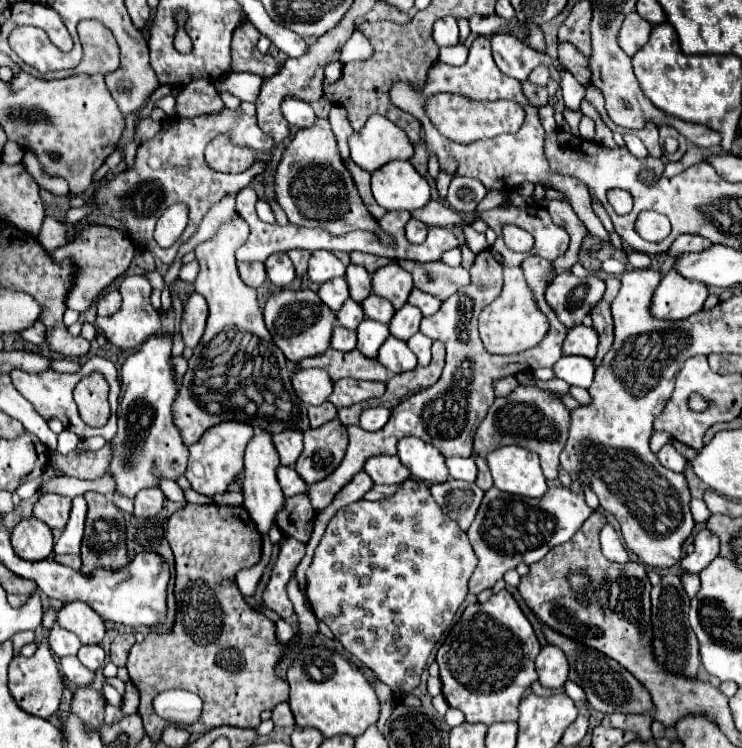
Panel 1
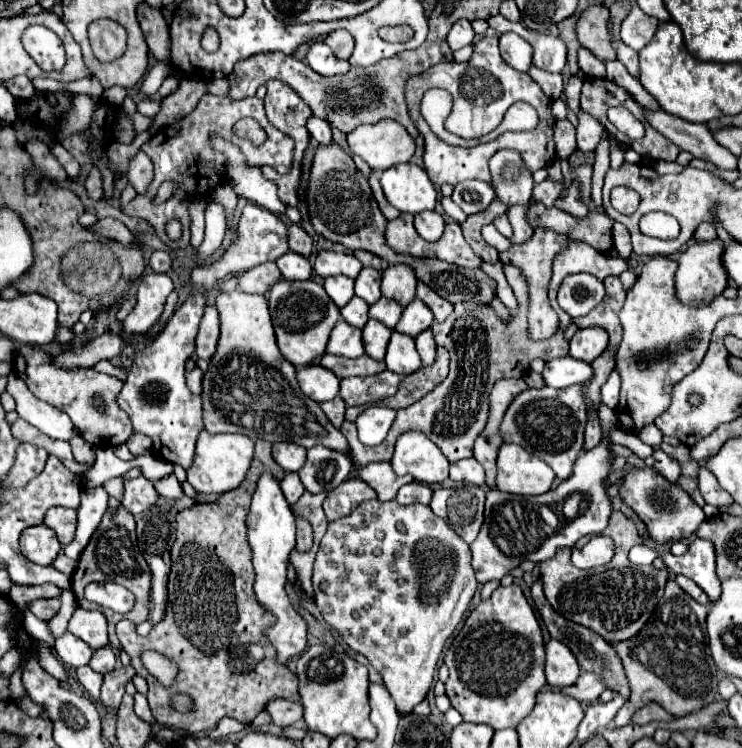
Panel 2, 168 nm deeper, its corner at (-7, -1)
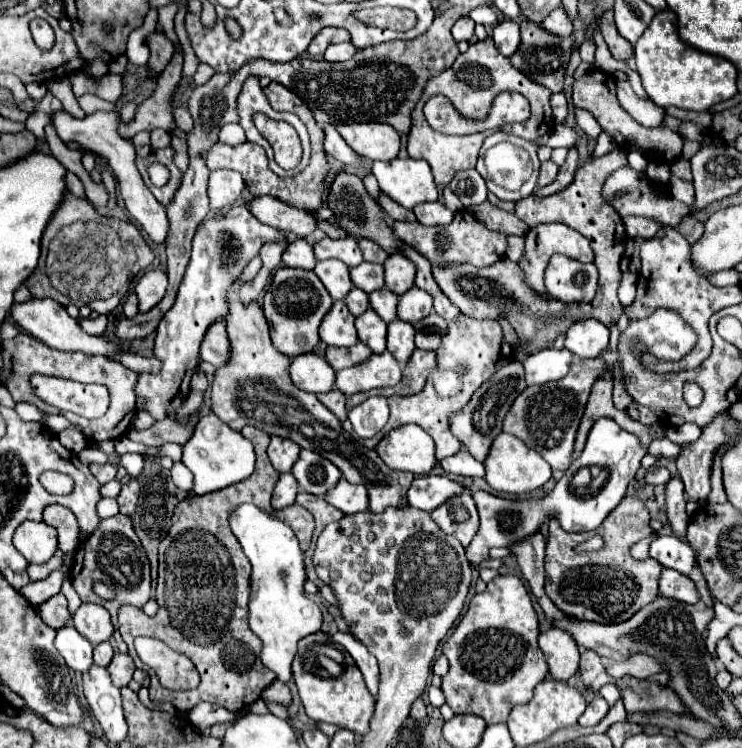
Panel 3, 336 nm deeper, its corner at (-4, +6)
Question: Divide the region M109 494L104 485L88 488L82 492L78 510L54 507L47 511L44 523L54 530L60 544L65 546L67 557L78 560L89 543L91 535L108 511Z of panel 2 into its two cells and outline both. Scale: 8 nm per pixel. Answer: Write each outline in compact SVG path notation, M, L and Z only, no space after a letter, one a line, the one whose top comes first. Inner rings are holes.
M104 485L88 488L82 492L81 505L77 510L77 527L75 536L68 546L65 546L64 553L67 557L78 560L81 552L89 543L91 535L101 523L102 516L108 511L109 494Z
M54 507L47 511L44 523L54 530L60 544L68 546L75 536L77 527L77 510L64 507Z

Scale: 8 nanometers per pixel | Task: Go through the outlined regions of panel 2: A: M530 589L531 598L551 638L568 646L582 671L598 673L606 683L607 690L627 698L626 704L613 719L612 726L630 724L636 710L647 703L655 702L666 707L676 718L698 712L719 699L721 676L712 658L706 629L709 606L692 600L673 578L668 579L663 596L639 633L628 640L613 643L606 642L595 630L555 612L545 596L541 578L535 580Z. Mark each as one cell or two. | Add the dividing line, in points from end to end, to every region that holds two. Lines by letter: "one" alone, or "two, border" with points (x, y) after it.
A: two, border (610, 643), (622, 664), (623, 675), (628, 683), (629, 695), (627, 698)

